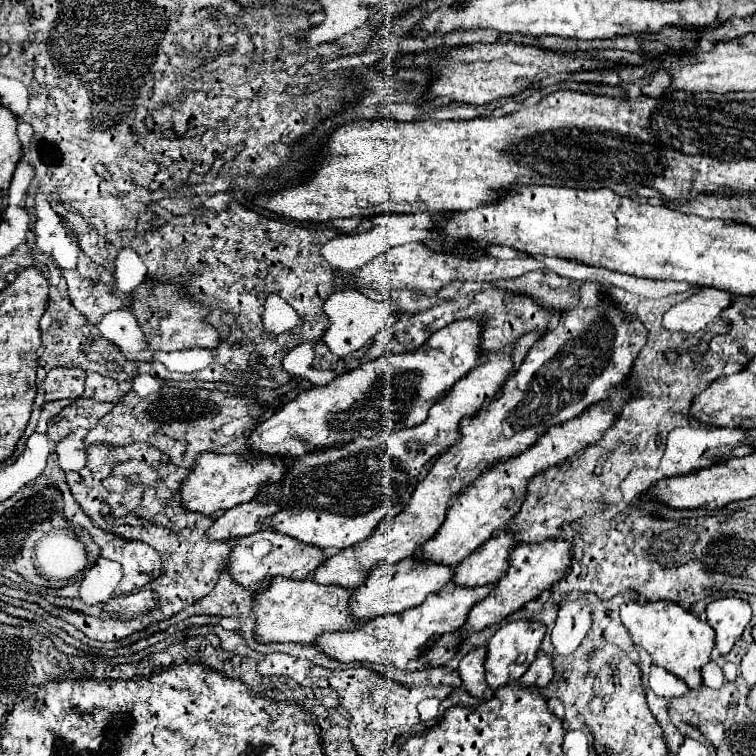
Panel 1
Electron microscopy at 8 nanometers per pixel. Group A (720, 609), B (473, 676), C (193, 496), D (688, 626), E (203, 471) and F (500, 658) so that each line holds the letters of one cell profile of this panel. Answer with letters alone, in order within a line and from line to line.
A
B
C E
D
F

